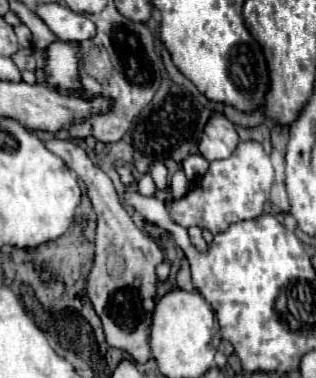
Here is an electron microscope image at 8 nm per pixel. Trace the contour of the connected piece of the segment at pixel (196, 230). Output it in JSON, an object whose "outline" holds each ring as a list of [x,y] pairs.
{"outline":[[[188,227],[188,233],[190,233],[192,245],[194,245],[198,251],[208,251],[208,243],[204,241],[200,227]]]}

